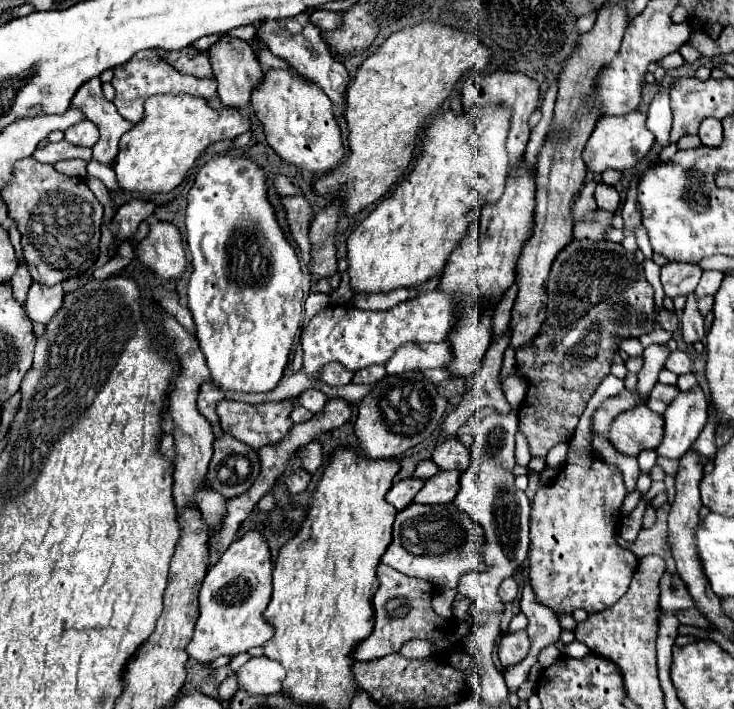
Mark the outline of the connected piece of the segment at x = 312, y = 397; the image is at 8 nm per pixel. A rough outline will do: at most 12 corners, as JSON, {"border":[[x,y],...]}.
{"border":[[303,390],[297,396],[307,410],[319,412],[327,396],[321,390]]}

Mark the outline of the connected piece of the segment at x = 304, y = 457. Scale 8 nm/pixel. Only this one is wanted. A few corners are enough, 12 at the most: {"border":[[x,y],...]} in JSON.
{"border":[[317,440],[299,452],[301,466],[315,472],[323,464],[321,444]]}

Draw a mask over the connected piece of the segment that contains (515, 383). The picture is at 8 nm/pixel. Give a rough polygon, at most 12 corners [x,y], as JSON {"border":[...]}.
{"border":[[513,374],[503,380],[511,408],[525,400],[527,384]]}

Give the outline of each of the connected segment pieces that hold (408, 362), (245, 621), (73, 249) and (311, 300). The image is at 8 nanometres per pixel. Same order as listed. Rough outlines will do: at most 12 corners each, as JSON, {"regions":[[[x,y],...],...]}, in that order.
{"regions":[[[449,342],[403,344],[385,368],[389,374],[445,368]],[[249,530],[207,570],[187,644],[197,662],[263,646],[267,538]],[[35,158],[3,188],[45,286],[99,256],[103,206]],[[311,292],[305,300],[305,320],[329,306],[329,294]]]}

